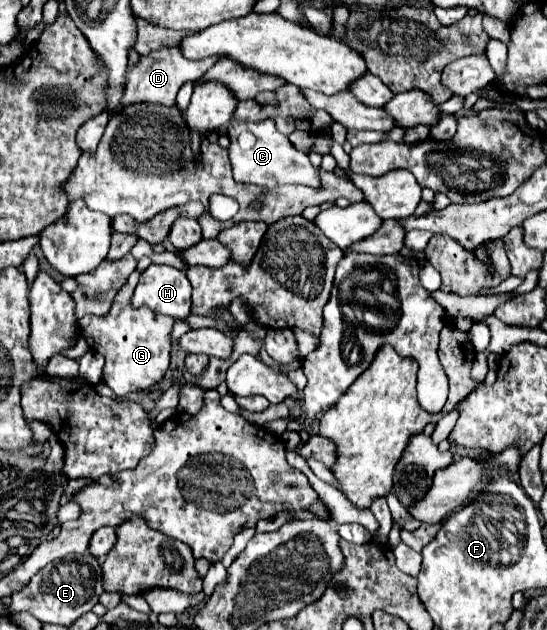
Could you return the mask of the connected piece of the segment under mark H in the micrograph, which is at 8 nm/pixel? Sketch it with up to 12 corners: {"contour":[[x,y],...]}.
{"contour":[[148,266],[132,306],[184,320],[192,284],[182,270]]}

